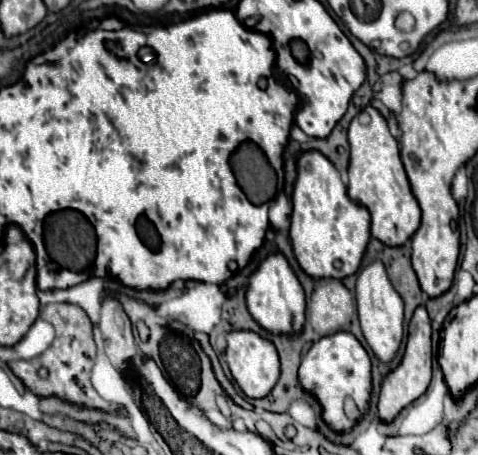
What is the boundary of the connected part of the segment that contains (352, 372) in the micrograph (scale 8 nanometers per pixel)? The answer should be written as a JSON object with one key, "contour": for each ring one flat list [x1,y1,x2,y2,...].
{"contour":[[337,332,333,336,325,336,319,342,311,346,307,356,301,360,299,366,299,384,303,386,305,392,317,398,321,404,321,418,323,422,343,434,349,432,357,422,347,420,343,414,343,402,345,398,353,398,357,408,361,410,361,416,367,414,369,410,369,400,371,400,371,360,365,348,357,342,357,338,351,332]]}

